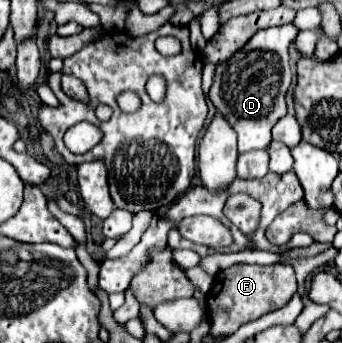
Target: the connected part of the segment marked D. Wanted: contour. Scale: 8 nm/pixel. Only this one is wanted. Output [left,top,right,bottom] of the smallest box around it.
[209,23,299,153]

